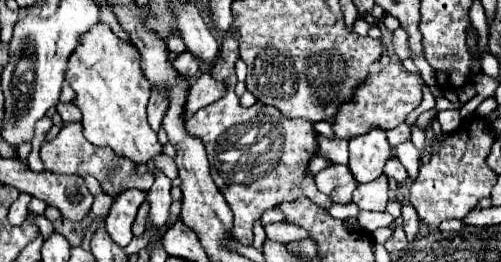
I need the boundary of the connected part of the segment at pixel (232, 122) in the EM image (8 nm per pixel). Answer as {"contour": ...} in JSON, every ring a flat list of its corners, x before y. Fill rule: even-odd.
{"contour":[[228,35,222,41,220,57,216,59,216,67,212,75,228,81,226,95,198,109,188,121,186,131,200,137,206,145,210,159,210,173,224,199,228,201,234,213,234,229,232,235,242,245,252,245,254,223,262,217,266,209,276,207,282,199,292,201,298,193,306,195,320,207,332,207,332,199,316,189,314,177,310,175,310,159,318,153,318,133,310,121,304,119,288,119,272,107,256,101,252,107,242,107,236,93,236,73,234,61,238,59,238,43]]}

